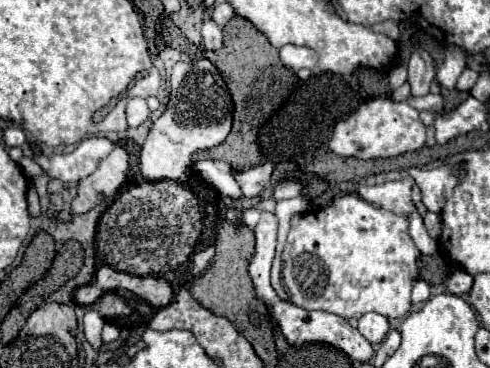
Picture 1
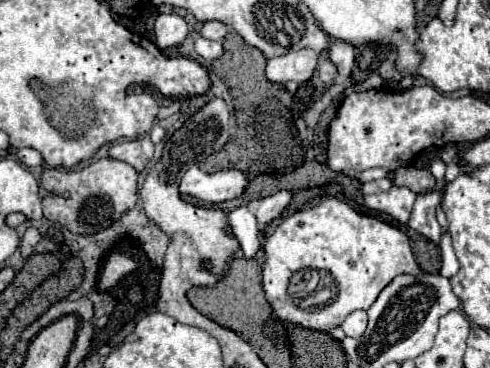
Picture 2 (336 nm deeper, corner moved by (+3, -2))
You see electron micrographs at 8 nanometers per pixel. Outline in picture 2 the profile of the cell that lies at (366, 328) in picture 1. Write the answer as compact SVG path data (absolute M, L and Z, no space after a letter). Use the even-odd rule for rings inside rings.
M354 311L346 317L346 321L342 323L342 329L348 337L360 337L366 331L366 311Z

